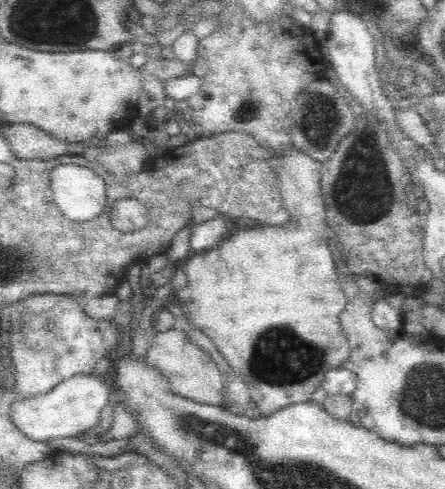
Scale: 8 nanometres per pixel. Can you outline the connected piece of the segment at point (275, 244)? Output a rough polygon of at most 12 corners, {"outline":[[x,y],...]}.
{"outline":[[278,162],[284,226],[194,252],[174,290],[258,416],[350,356],[322,164]]}

